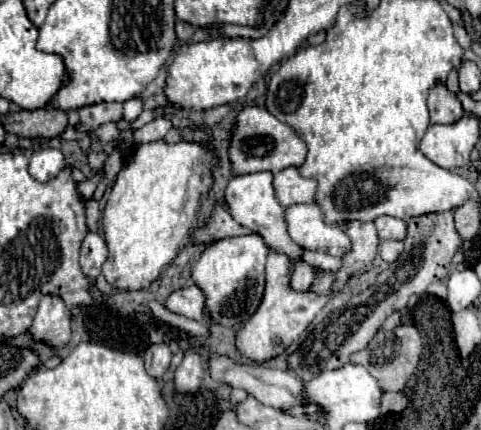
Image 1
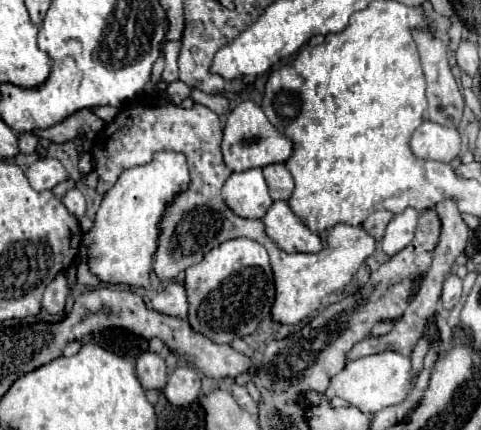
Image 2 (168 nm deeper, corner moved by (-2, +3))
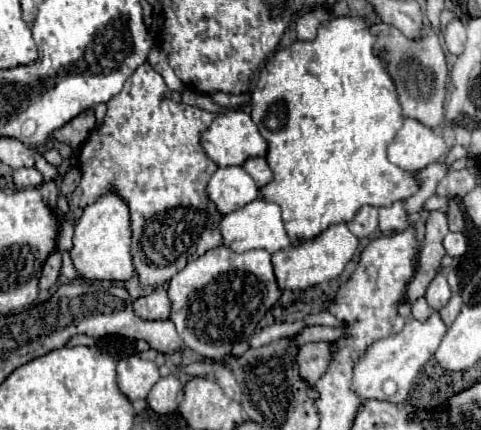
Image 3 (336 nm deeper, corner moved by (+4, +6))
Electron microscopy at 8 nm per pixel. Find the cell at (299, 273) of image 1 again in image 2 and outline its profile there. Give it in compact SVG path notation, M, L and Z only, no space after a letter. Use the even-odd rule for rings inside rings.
M261 169L231 173L221 189L227 207L245 219L261 219L273 203Z

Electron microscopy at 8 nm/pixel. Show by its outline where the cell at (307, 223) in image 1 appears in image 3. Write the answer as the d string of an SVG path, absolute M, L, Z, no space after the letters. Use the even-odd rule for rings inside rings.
M253 200L249 202L245 208L235 210L231 214L225 214L221 220L221 234L223 234L223 244L229 246L235 252L245 252L245 250L253 250L253 248L263 248L267 252L277 252L277 250L285 250L291 246L291 238L283 228L283 220L281 220L281 208L273 202L267 200Z

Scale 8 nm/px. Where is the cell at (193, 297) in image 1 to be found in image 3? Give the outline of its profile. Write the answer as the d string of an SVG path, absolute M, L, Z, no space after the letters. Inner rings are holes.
M157 288L149 296L137 298L133 302L133 308L145 320L165 320L171 314L171 302L165 288Z

